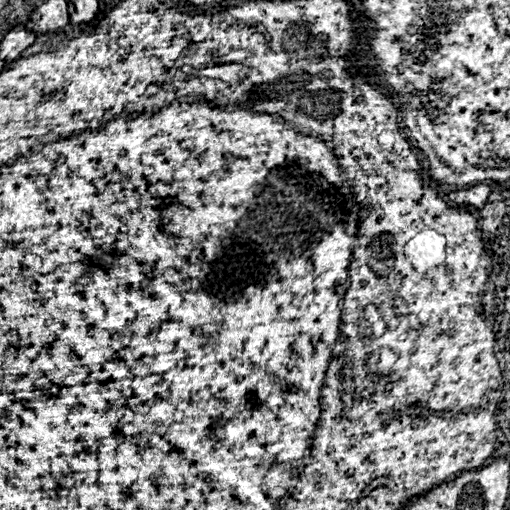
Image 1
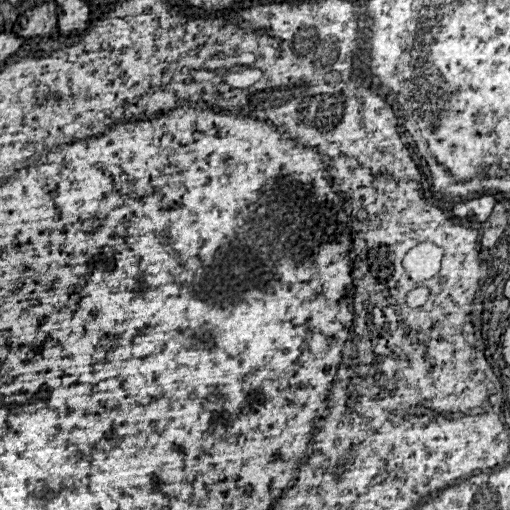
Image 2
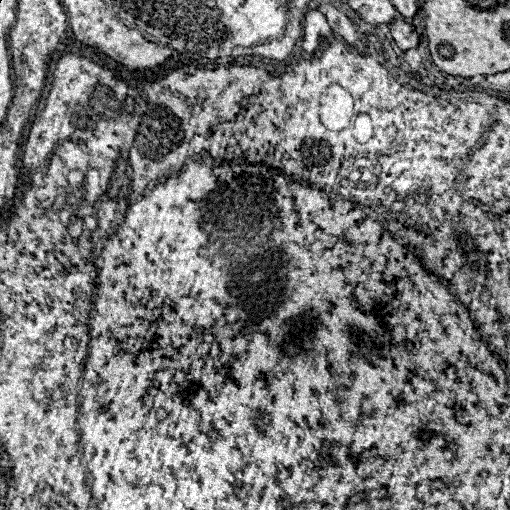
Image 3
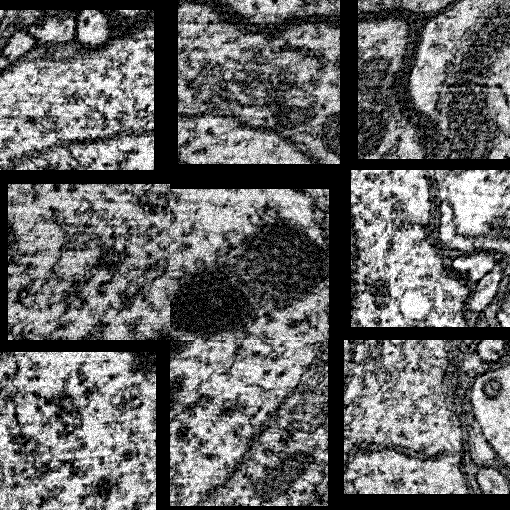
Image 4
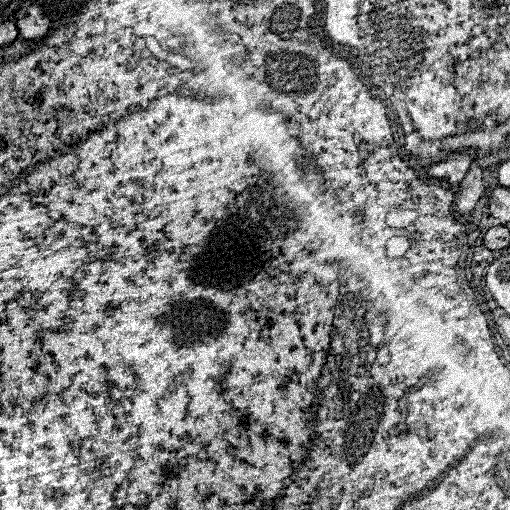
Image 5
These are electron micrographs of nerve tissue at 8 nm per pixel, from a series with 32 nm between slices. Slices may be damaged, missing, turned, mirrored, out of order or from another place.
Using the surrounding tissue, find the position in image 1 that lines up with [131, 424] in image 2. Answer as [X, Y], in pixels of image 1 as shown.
[136, 424]

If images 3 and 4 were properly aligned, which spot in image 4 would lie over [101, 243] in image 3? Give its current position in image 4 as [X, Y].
[228, 112]

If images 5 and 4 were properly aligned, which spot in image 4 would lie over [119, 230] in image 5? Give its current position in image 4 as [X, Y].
[133, 238]

